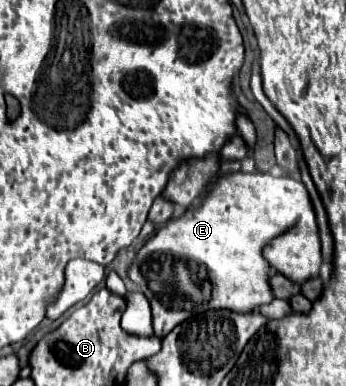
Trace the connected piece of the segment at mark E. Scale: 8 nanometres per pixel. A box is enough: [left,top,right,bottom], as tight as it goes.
[126,173,322,335]

